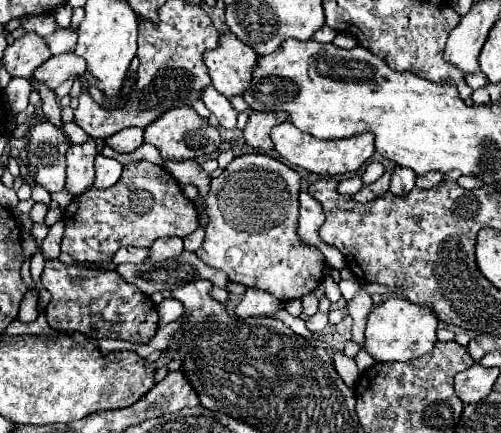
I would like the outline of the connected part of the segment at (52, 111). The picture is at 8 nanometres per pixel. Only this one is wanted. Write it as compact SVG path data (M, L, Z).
M35 83L33 85L33 91L37 91L41 95L41 101L43 101L43 113L49 117L49 121L53 125L63 125L61 121L61 107L57 105L57 97L53 93L53 89L49 89L47 85L41 85L41 83Z

